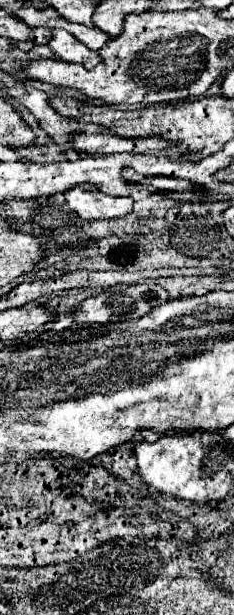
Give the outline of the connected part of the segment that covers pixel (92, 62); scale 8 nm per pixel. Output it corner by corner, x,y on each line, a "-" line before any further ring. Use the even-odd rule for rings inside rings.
52,31
54,37
48,43
56,55
66,63
80,63
86,69
94,69
100,63
100,55
96,51
90,51
84,43
80,43
74,35
68,31

